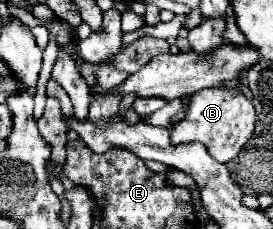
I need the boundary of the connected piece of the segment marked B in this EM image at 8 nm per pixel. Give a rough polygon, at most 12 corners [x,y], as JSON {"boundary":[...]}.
{"boundary":[[238,89],[190,97],[174,145],[198,141],[228,163],[250,141],[254,105]]}

